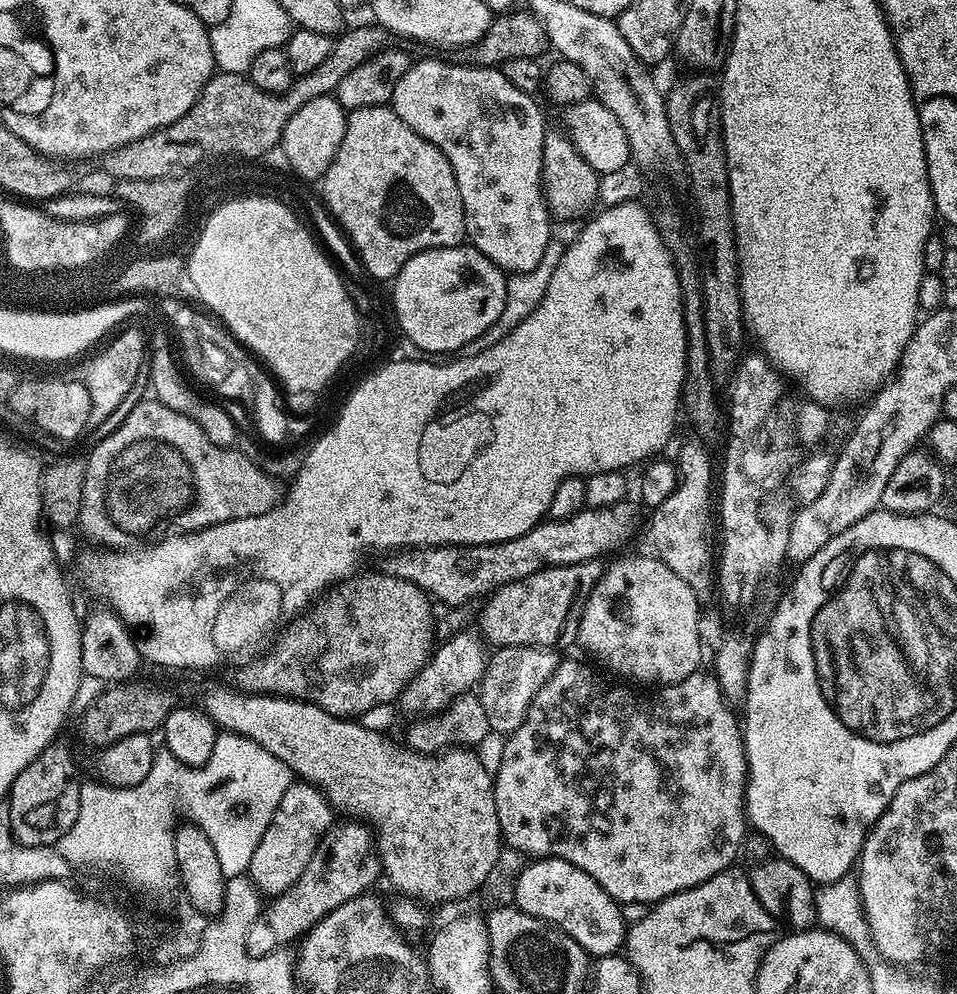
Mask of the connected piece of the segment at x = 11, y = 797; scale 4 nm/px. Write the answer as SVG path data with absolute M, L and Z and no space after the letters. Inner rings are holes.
M60 743L48 744L46 750L30 766L26 766L11 784L6 798L7 823L12 838L19 844L31 848L53 847L78 818L82 782L76 774L69 748Z

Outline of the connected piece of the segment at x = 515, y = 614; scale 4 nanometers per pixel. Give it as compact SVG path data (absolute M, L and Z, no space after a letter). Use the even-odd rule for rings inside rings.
M584 560L580 564L558 564L543 568L540 572L530 574L530 578L522 578L518 582L510 582L506 586L496 589L491 596L483 601L484 613L480 616L480 622L484 626L483 635L489 641L493 640L496 646L503 646L505 648L517 648L518 646L530 646L531 648L551 648L553 650L564 648L567 644L575 645L578 640L578 633L580 631L580 619L582 618L582 610L586 606L586 602L590 598L590 594L594 590L594 586L600 581L600 575L604 573L605 565L600 560Z

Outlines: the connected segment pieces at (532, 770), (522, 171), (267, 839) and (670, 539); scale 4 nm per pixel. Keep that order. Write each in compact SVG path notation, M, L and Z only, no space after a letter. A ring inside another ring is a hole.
M563 659L554 674L532 700L531 707L522 726L507 733L504 749L500 752L500 765L494 768L496 786L496 809L503 841L522 852L529 852L532 858L565 860L578 870L586 870L606 894L610 894L620 904L642 902L653 905L657 900L690 890L737 863L740 843L746 829L746 809L744 789L748 782L748 760L744 757L744 734L741 721L725 700L711 671L697 670L682 682L657 687L653 696L643 696L635 692L635 687L620 684L607 684L592 668L587 668L580 660Z
M417 59L394 86L390 106L414 134L446 154L458 182L458 194L462 194L467 243L505 273L529 272L542 262L542 254L554 238L554 220L544 197L544 112L536 105L537 97L518 90L499 67L463 63Z
M294 782L282 794L282 802L278 802L278 810L274 810L272 824L266 826L266 834L262 834L262 842L258 842L258 850L254 850L254 858L246 870L253 884L267 897L275 898L281 892L288 892L302 878L302 870L306 870L306 862L314 854L320 837L334 823L333 805L324 793L314 784Z
M699 439L688 440L674 456L677 482L674 494L666 498L657 508L651 509L652 544L655 555L697 598L704 598L714 588L714 550L708 545L708 531L714 528L714 484L712 488L712 456L708 448ZM713 498L713 500L712 500ZM713 520L713 522L712 522Z

